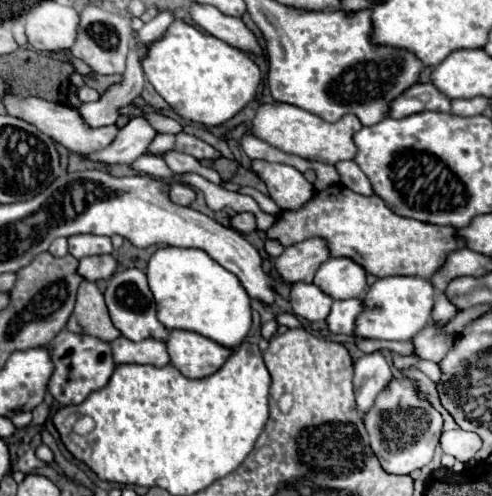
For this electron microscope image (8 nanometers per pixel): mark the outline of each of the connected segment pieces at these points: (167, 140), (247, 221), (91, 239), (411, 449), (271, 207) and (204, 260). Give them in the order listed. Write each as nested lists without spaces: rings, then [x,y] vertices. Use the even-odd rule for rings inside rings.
[[[157,134],[151,141],[151,145],[147,147],[145,153],[155,153],[155,155],[163,155],[167,151],[171,151],[175,145],[175,135],[170,134]]]
[[[239,213],[231,219],[231,225],[239,233],[251,233],[251,231],[255,231],[255,215],[253,213]]]
[[[77,235],[77,237],[69,237],[69,253],[77,259],[83,259],[89,255],[107,255],[107,253],[113,253],[113,245],[109,237]]]
[[[393,377],[389,385],[379,393],[373,407],[365,413],[365,429],[371,437],[371,449],[381,461],[381,467],[387,473],[409,475],[433,459],[433,451],[443,429],[443,417],[427,401],[427,395],[415,389],[411,379]]]
[[[243,186],[239,190],[239,193],[243,193],[253,197],[259,204],[260,208],[266,213],[278,217],[280,215],[279,213],[282,212],[282,210],[276,205],[276,203],[270,197],[264,195],[255,188]]]
[[[163,247],[153,253],[147,265],[147,279],[157,301],[157,317],[167,329],[187,329],[195,331],[227,349],[237,349],[251,329],[251,299],[237,277],[213,261],[203,249],[181,249]]]

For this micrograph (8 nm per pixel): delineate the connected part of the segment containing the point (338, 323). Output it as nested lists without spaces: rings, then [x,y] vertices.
[[[345,299],[345,301],[333,301],[331,315],[327,317],[329,331],[333,333],[353,333],[355,321],[363,311],[363,299]]]

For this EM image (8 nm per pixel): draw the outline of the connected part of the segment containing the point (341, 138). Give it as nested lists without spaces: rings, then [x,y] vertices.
[[[261,103],[253,121],[251,121],[251,135],[285,151],[291,155],[299,155],[309,161],[319,161],[319,163],[337,163],[345,159],[353,159],[357,153],[357,147],[353,145],[353,133],[361,129],[361,121],[353,115],[341,117],[337,123],[327,123],[321,117],[299,109],[289,103]]]

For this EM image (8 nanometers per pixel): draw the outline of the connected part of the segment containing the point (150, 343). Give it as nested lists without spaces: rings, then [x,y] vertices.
[[[119,337],[109,345],[111,345],[111,355],[115,365],[123,365],[123,363],[139,363],[139,365],[155,365],[155,367],[169,365],[165,341],[145,339],[135,343],[129,341],[127,337]]]

